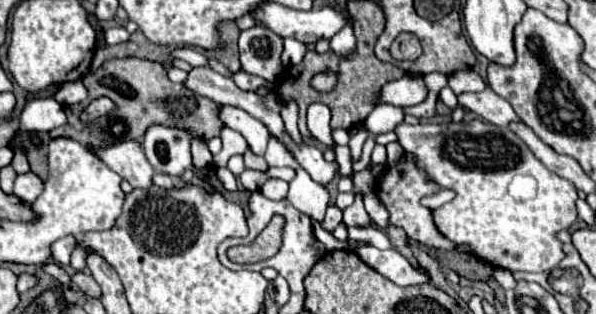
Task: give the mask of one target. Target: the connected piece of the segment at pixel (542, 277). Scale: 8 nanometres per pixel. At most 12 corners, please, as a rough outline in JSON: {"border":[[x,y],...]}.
{"border":[[521,273],[515,279],[537,281],[541,287],[549,287],[545,273]]}

